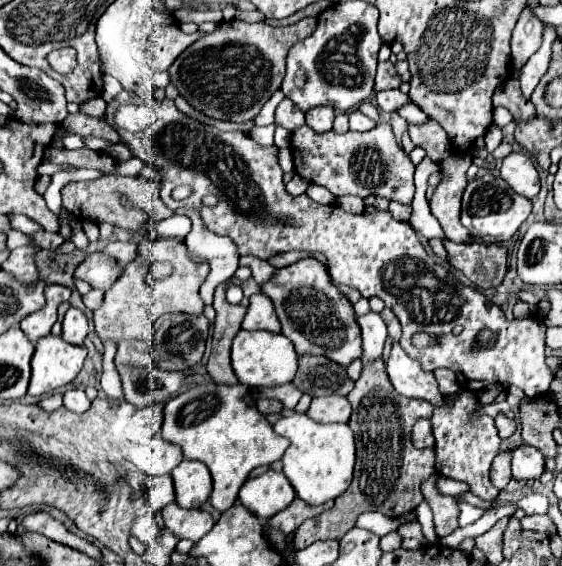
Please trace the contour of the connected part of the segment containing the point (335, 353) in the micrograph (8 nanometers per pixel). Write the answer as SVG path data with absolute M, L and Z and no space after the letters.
M315 257L299 259L297 263L279 269L273 281L261 285L261 291L271 297L283 333L293 341L299 355L325 355L343 367L361 357L361 327L357 327L355 309L333 285L325 265Z

